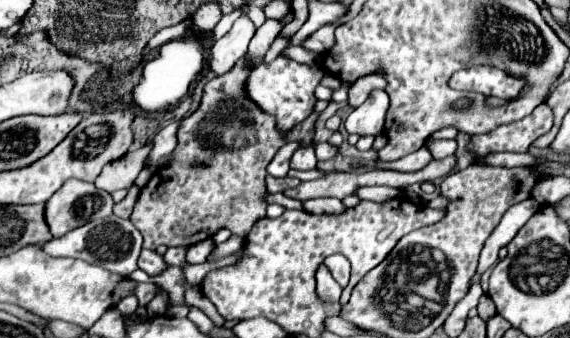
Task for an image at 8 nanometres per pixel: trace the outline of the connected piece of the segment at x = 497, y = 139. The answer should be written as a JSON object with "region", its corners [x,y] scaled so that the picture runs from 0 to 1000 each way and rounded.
{"region":[[[958,308],[937,320],[933,337],[909,361],[881,367],[856,396],[828,408],[825,444],[835,467],[856,450],[923,450],[926,432],[968,379],[968,331]]]}

